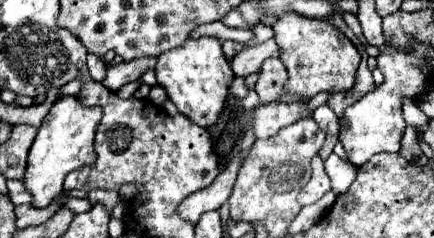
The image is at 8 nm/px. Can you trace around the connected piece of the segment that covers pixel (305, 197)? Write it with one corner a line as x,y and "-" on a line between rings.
316,155
311,160
312,175
308,185
299,192
297,200
302,207
310,205
310,203
316,203
322,195
326,195
330,191
330,179
322,167
322,159
320,155

